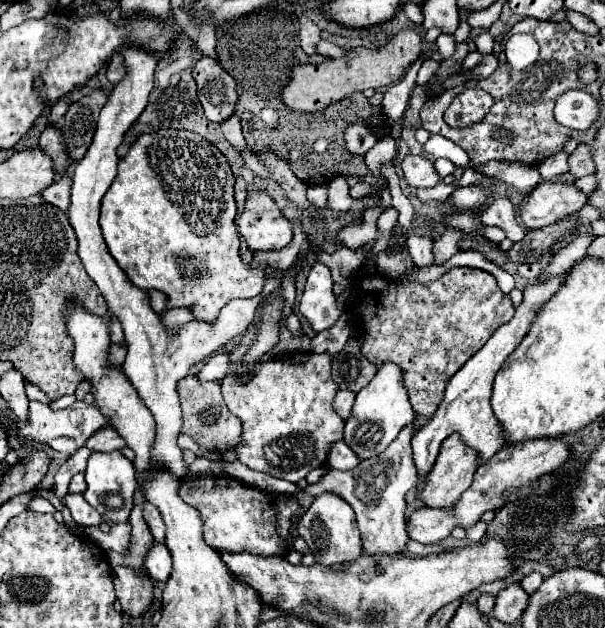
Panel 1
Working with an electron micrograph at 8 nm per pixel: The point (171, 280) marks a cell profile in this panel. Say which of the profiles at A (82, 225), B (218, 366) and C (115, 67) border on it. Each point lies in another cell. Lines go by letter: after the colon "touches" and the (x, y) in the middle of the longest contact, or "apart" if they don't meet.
A: touches (105, 240)
B: apart
C: apart

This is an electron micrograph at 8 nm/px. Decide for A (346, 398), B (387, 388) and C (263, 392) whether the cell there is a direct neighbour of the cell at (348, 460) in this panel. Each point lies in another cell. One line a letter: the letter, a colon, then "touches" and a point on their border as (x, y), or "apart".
A: apart
B: touches (351, 449)
C: touches (330, 449)

